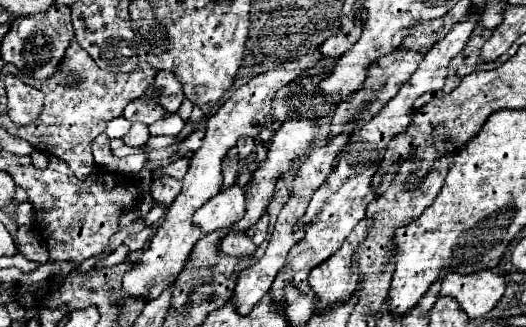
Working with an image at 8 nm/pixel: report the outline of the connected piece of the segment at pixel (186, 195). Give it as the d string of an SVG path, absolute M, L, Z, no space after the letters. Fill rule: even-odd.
M312 46L308 48L308 54L290 60L290 62L282 62L276 68L262 72L254 78L250 78L244 86L240 86L238 90L232 92L232 96L216 110L216 114L212 114L206 122L206 136L204 136L204 144L192 154L190 158L190 166L188 172L182 180L182 190L176 196L176 200L168 206L166 216L162 218L154 238L150 240L148 248L144 250L142 258L134 264L134 268L124 276L124 290L130 296L142 296L146 300L156 298L168 284L174 282L174 276L184 268L184 262L188 258L188 254L192 252L194 244L204 236L202 230L198 226L194 226L192 216L194 212L214 194L220 192L222 188L222 172L220 172L220 162L226 156L226 152L240 140L246 136L256 138L258 132L262 130L266 116L270 112L270 102L274 98L274 92L278 88L282 88L284 84L288 84L290 80L294 80L296 76L300 76L302 72L314 68L318 62L322 60L320 48Z

